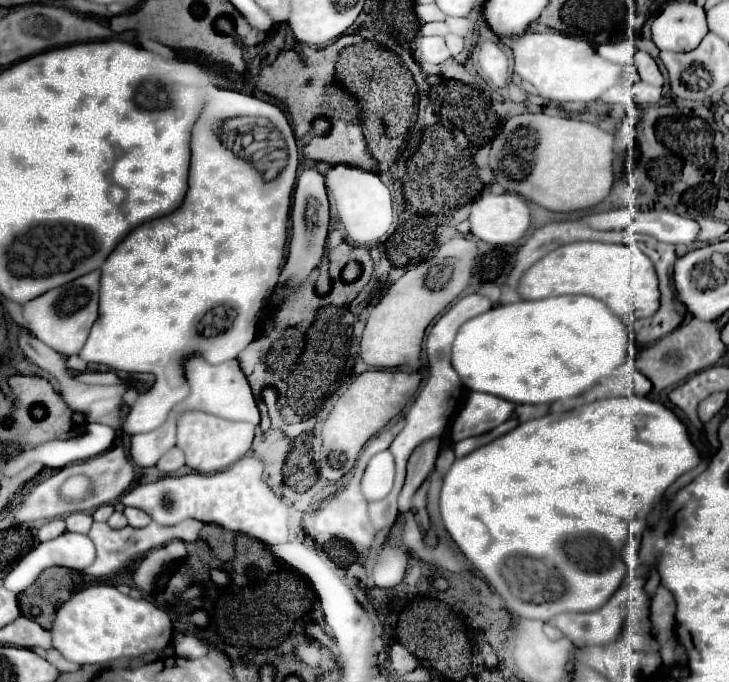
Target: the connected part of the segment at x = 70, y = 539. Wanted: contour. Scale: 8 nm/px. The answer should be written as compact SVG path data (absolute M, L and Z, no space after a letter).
M64 532L54 540L48 542L40 542L32 552L28 552L4 578L4 586L16 594L24 592L28 586L32 586L36 582L36 578L50 566L66 566L66 568L74 568L74 570L84 570L86 566L90 566L94 562L94 542L86 536L86 534L74 534L74 532Z

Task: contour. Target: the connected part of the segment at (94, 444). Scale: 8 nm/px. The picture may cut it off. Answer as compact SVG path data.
M90 424L86 434L70 440L52 440L36 446L30 452L32 462L42 462L46 468L60 470L72 462L84 462L108 450L114 442L114 430L102 424Z

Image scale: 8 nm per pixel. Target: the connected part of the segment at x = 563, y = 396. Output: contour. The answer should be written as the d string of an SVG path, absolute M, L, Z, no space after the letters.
M554 296L554 298L546 298L546 300L536 300L536 302L524 300L524 302L508 304L508 306L494 306L492 310L468 320L462 326L462 330L458 330L456 340L452 342L452 366L454 366L454 370L458 372L458 376L462 378L464 386L468 390L496 394L500 398L508 398L514 404L552 404L552 402L576 398L576 396L588 392L596 382L600 382L602 378L612 374L616 368L620 368L630 358L630 352L628 352L630 340L632 340L630 326L626 326L620 316L612 314L612 310L604 302L600 302L600 300L592 298L592 296Z

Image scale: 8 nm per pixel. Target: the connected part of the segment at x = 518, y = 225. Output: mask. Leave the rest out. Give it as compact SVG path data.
M482 194L476 202L472 202L472 212L470 212L470 224L472 224L472 234L488 244L494 246L514 246L518 244L526 232L530 230L532 216L530 216L530 206L524 196L520 194Z

